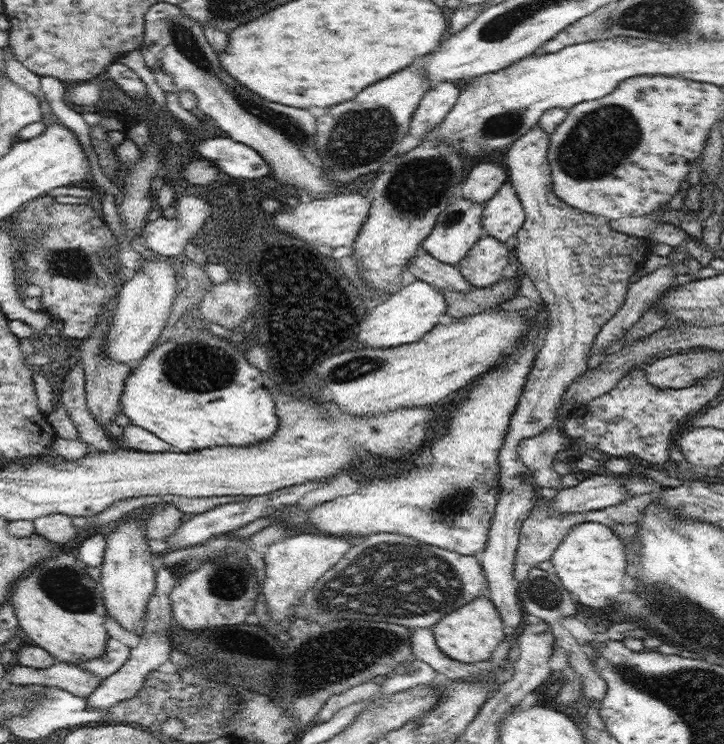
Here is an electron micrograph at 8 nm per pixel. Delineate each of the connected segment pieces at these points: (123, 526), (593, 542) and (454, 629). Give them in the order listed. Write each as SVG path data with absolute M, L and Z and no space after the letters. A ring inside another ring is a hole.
M135 519L122 521L115 528L108 529L110 535L105 538L107 546L101 564L103 600L108 617L114 619L128 632L142 633L143 622L147 614L148 600L155 590L156 568L154 554L151 552L145 525Z
M584 522L572 526L564 541L560 542L551 559L552 570L580 603L606 610L623 590L626 555L624 544L611 528L598 522Z
M487 594L474 598L462 608L444 616L432 629L440 650L460 662L472 664L480 660L487 661L500 642L504 640L506 630L501 622L498 610Z

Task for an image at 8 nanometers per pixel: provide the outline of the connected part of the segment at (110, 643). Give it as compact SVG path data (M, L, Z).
M109 637L106 642L106 652L100 658L80 662L80 665L104 680L108 676L112 676L128 660L130 652L131 648L128 644L123 644L120 640Z

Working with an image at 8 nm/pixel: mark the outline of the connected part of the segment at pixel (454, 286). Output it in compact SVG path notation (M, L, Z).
M421 247L418 249L418 253L410 259L407 267L416 279L440 289L472 291L475 288L465 282L457 267L437 260Z

